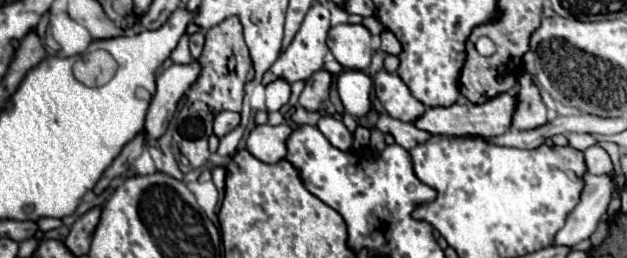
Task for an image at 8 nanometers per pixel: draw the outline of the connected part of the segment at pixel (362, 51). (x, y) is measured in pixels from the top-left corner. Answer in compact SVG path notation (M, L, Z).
M363 24L331 26L327 46L343 68L367 70L371 62L371 32Z

